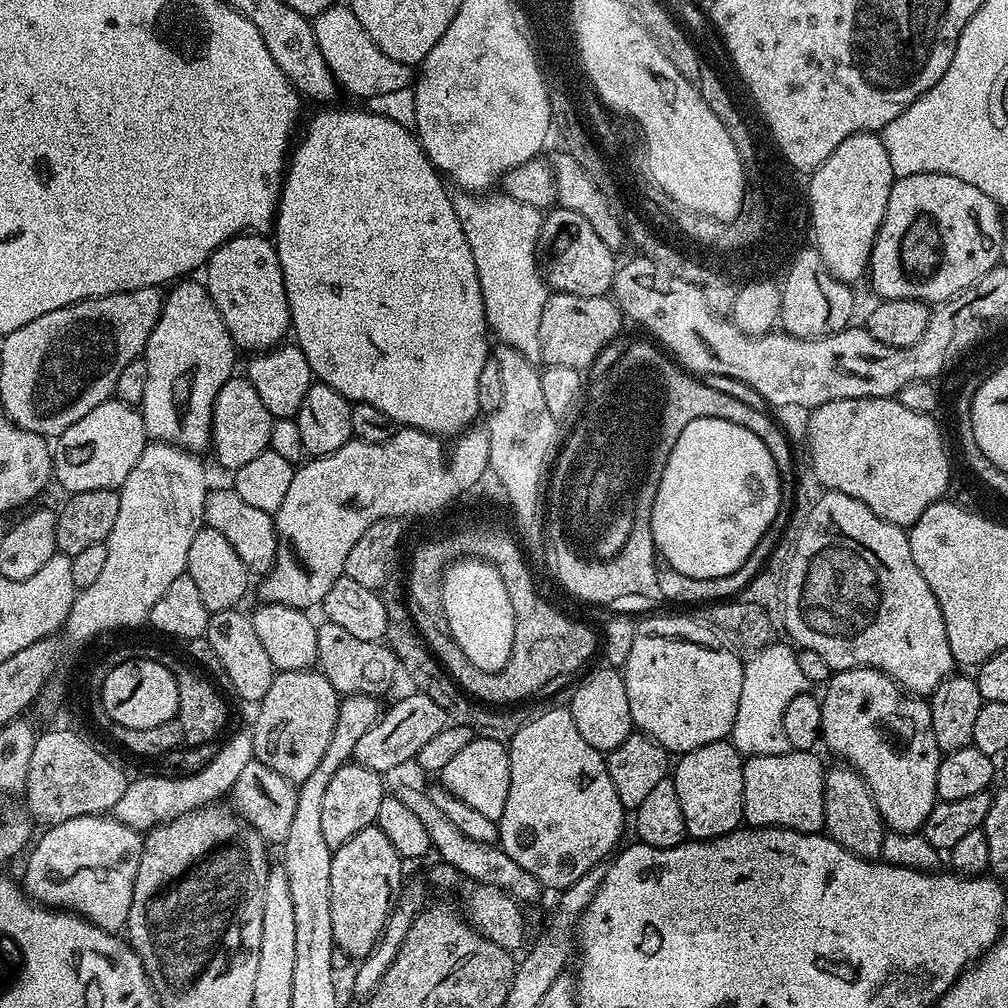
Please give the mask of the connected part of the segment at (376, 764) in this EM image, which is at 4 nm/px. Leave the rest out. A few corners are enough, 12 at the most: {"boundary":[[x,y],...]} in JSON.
{"boundary":[[417,691],[358,738],[355,763],[381,774],[411,765],[445,728]]}

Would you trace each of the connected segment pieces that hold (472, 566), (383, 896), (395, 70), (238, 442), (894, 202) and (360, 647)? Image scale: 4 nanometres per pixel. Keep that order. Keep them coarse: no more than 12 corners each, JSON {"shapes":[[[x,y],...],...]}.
{"shapes":[[[487,559],[443,571],[448,633],[478,670],[502,670],[516,615]],[[375,826],[330,862],[341,953],[380,941],[402,891],[402,857]],[[336,2],[312,20],[318,50],[352,96],[392,96],[414,72]],[[247,375],[214,400],[210,452],[229,470],[269,451],[273,419]],[[910,174],[870,261],[880,300],[939,306],[1001,263],[978,186]],[[316,625],[319,671],[345,696],[383,697],[398,673],[387,643]]]}

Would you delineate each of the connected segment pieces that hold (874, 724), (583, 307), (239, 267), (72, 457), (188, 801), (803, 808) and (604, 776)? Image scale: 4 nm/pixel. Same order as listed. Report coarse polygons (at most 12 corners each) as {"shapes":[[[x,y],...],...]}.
{"shapes":[[[877,668],[833,671],[823,747],[891,831],[919,833],[942,753],[929,701]],[[552,292],[543,363],[591,369],[625,317],[611,295]],[[230,238],[208,293],[237,349],[259,354],[292,315],[275,243]],[[111,399],[52,448],[65,493],[119,489],[150,437]],[[236,732],[193,776],[133,779],[111,815],[147,833],[227,797],[252,759]],[[815,751],[744,760],[745,825],[820,832]],[[567,708],[507,741],[498,844],[545,889],[617,851],[626,809]]]}

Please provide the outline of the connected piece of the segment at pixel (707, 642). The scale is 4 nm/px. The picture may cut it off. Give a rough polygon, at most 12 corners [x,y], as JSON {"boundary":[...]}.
{"boundary":[[696,618],[636,625],[630,718],[670,754],[728,740],[744,664]]}

